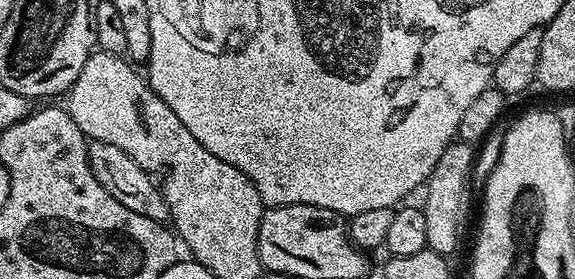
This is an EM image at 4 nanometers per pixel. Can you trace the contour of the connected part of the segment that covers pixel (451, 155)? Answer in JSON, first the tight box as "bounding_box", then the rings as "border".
{"bounding_box":[422,144,474,258],"border":[[[449,144],[428,175],[423,189],[422,207],[426,214],[428,247],[445,258],[451,257],[451,252],[459,246],[460,239],[464,236],[464,227],[468,224],[468,215],[472,212],[472,151],[474,148],[471,144]]]}

